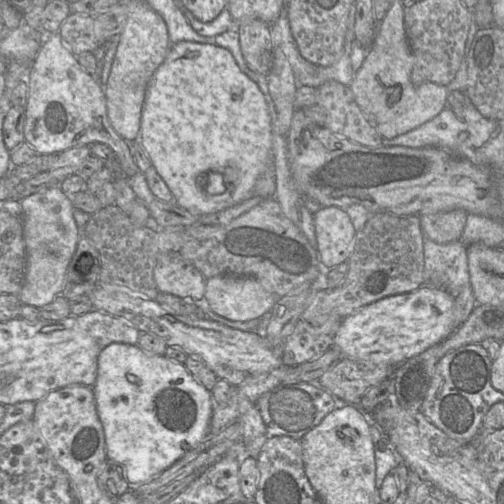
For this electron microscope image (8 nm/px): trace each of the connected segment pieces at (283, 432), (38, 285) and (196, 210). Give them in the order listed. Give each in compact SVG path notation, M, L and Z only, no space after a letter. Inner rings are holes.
M316 383L286 384L263 394L257 407L269 437L289 436L300 440L339 405L335 397Z
M59 185L31 194L23 198L20 204L23 212L26 267L18 298L22 304L41 308L61 294L82 230L73 217L75 208L71 199Z
M181 41L170 46L164 61L153 74L146 90L139 139L151 160L152 166L167 184L176 203L196 216L217 213L251 198L257 179L271 163L271 117L264 95L258 85L240 70L231 52L215 44ZM226 167L233 168L233 176L231 176L232 184L228 184L227 190L222 194L209 194L202 186L205 181L203 180L204 175L208 172L219 172L223 174Z

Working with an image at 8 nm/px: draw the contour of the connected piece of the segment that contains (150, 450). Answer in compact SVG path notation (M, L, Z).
M112 343L106 346L98 356L97 376L92 388L104 429L107 458L125 467L130 485L143 483L167 469L209 434L215 407L211 391L188 371L184 363L149 354L138 344Z

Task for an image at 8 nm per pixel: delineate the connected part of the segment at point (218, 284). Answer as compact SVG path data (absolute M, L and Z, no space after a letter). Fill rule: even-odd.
M219 275L206 280L204 299L222 317L233 321L251 321L266 317L273 309L277 297L267 292L253 277Z

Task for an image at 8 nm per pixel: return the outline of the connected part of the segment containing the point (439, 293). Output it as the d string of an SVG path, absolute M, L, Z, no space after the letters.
M422 285L409 293L384 297L345 317L335 335L334 347L340 350L343 358L398 366L441 343L457 329L455 328L453 306L454 295L431 285Z

